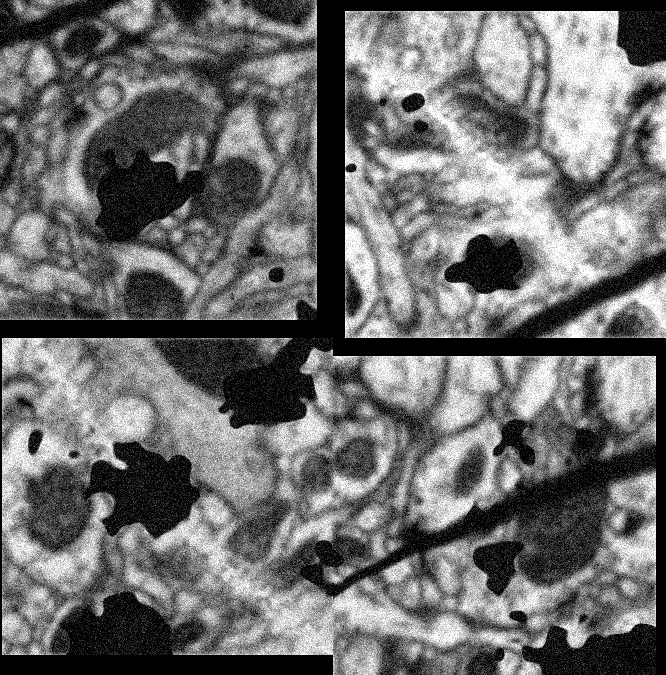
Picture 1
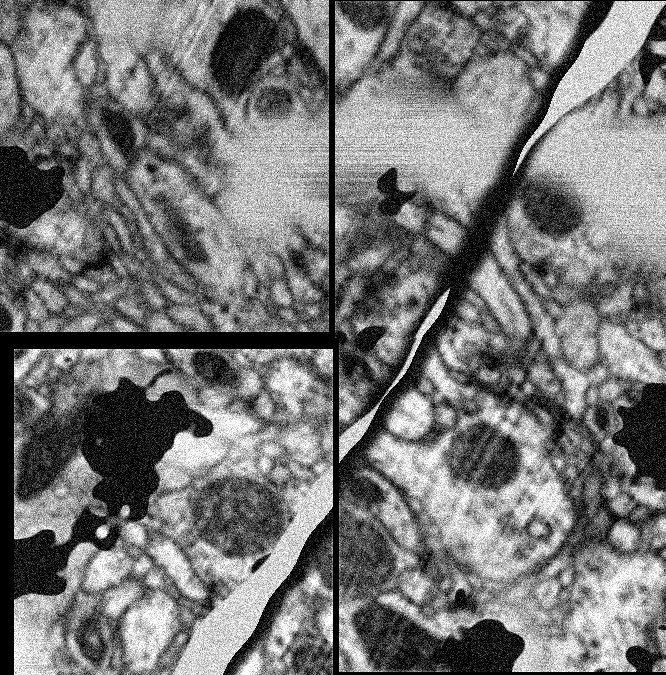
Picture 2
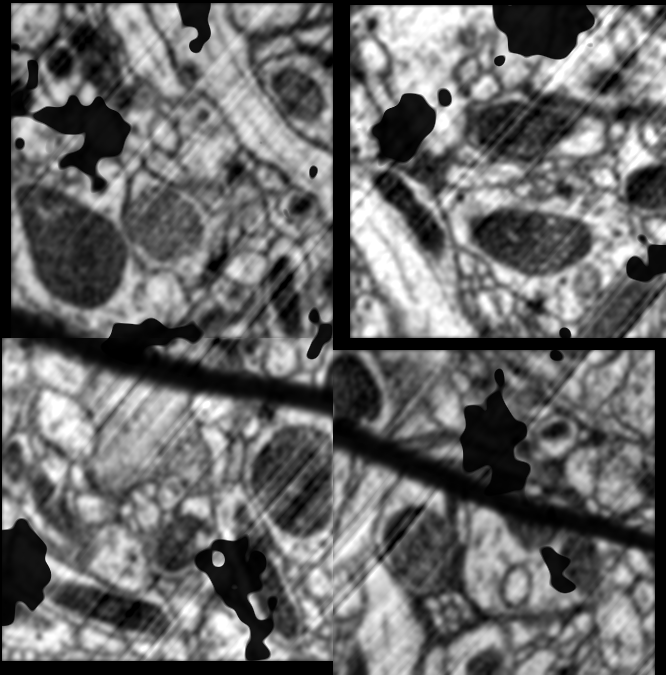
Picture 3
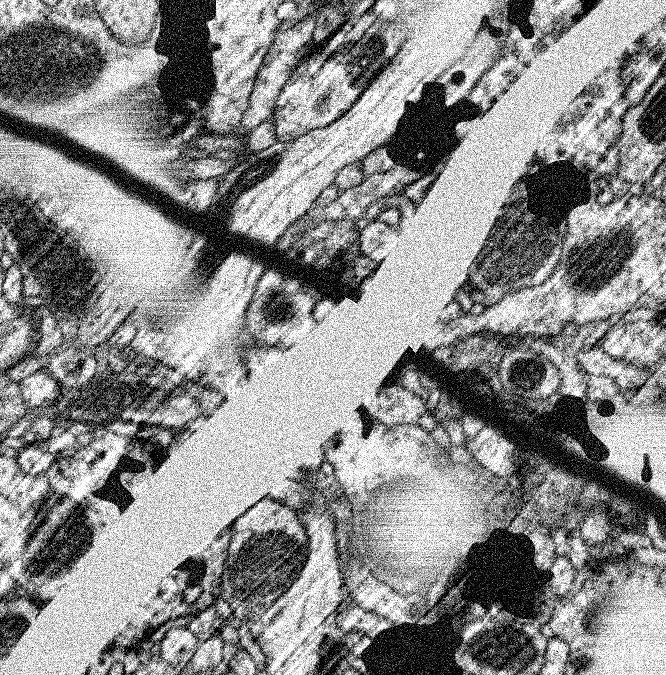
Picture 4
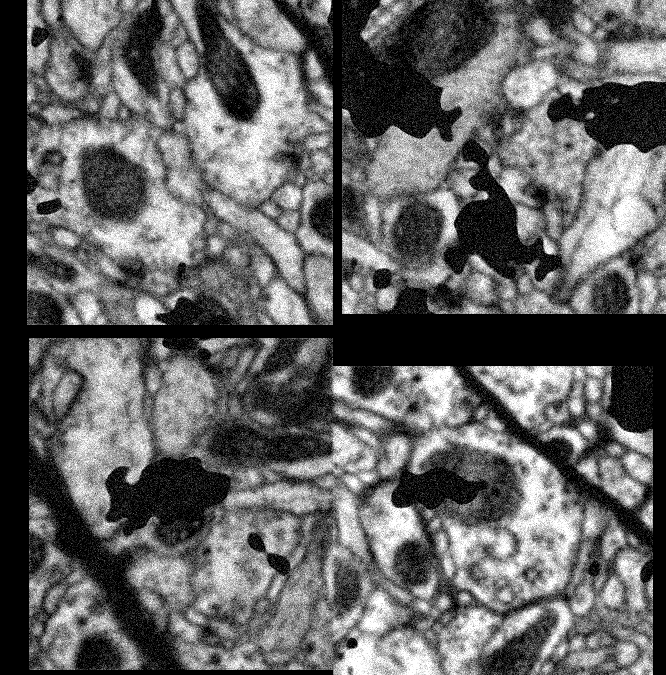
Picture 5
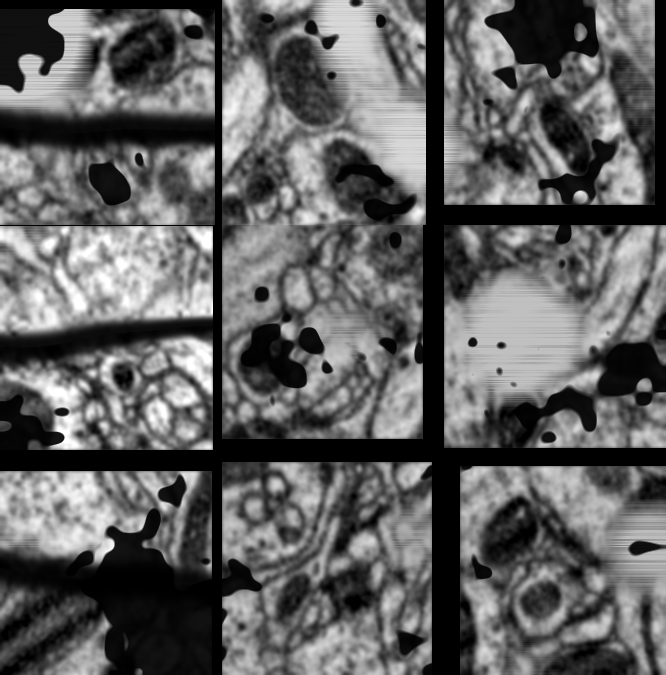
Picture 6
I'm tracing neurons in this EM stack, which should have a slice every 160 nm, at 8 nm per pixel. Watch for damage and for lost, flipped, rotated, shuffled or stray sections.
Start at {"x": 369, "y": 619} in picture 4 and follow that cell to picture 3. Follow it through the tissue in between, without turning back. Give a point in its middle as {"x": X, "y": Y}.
{"x": 342, "y": 591}

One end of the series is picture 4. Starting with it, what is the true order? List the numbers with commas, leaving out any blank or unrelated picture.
4, 3, 1, 5, 6, 2

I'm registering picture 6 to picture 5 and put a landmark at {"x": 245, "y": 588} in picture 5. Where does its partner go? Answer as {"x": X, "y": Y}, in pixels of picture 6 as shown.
{"x": 128, "y": 260}

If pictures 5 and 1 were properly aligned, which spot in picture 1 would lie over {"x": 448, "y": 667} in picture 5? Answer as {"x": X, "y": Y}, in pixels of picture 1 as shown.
{"x": 200, "y": 288}

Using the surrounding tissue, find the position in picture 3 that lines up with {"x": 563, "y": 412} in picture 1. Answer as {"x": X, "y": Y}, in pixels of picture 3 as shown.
{"x": 101, "y": 49}

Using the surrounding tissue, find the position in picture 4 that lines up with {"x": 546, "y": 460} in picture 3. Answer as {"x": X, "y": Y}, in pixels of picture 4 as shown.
{"x": 69, "y": 382}

